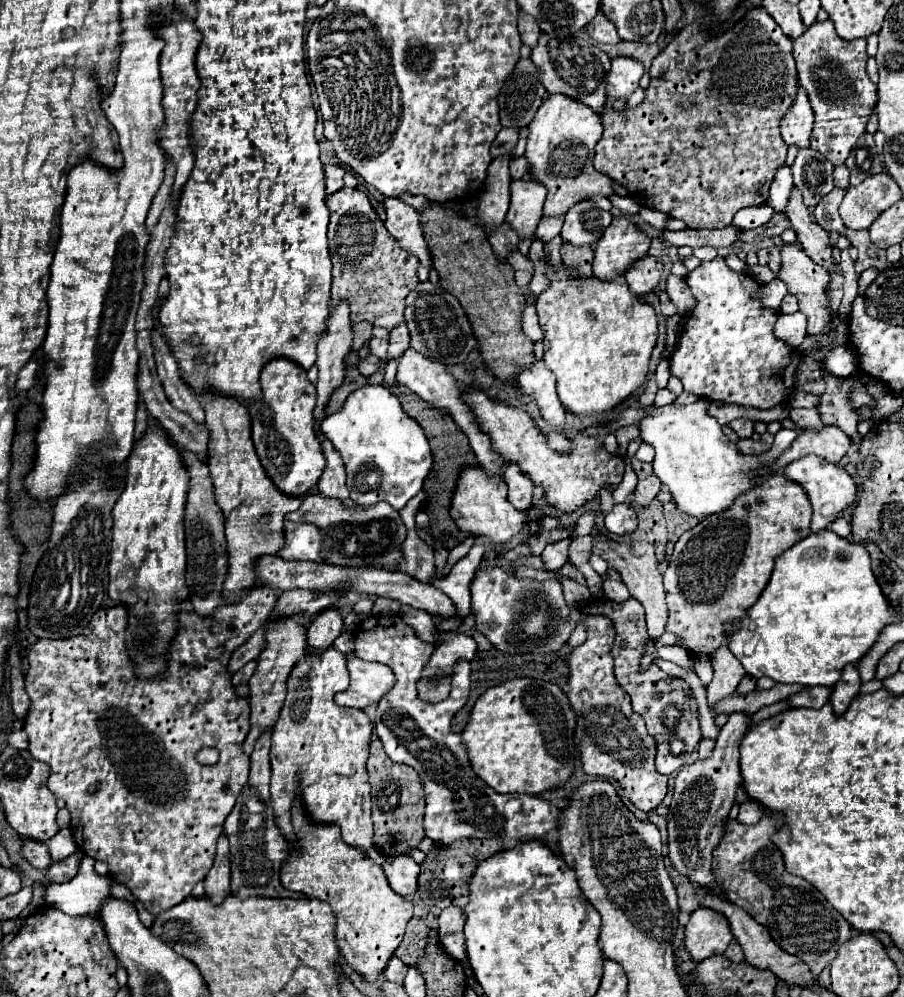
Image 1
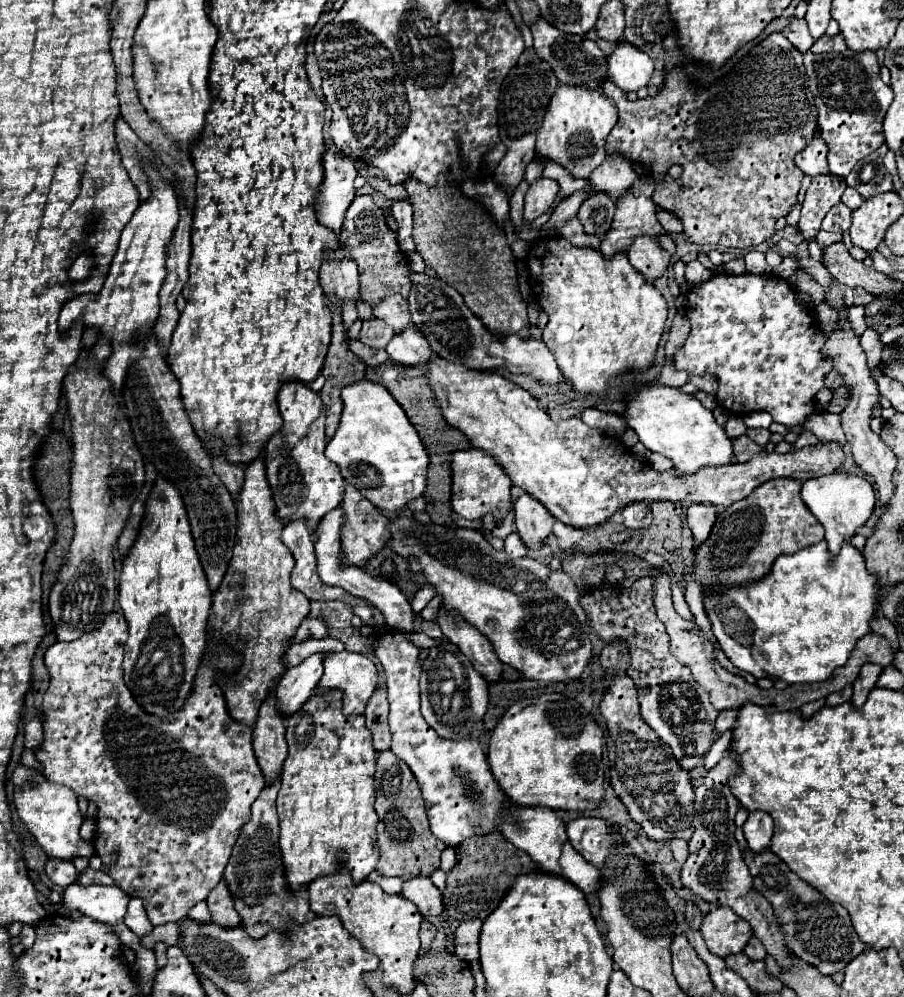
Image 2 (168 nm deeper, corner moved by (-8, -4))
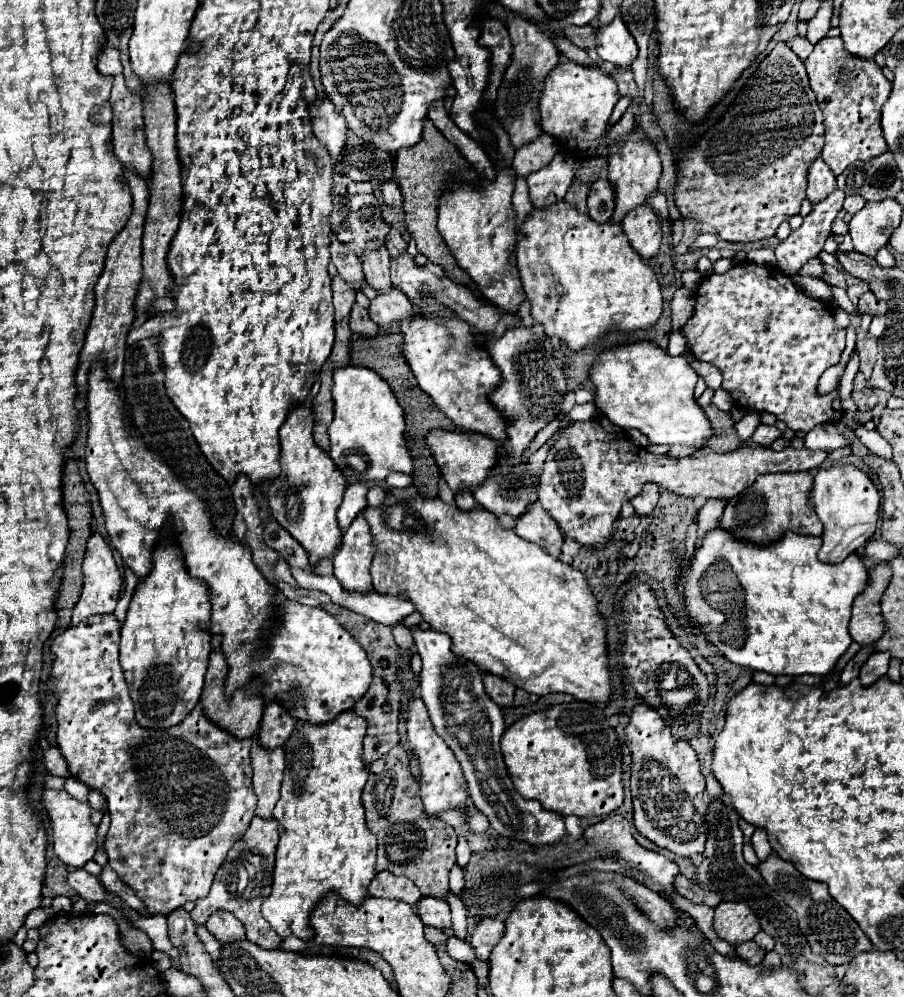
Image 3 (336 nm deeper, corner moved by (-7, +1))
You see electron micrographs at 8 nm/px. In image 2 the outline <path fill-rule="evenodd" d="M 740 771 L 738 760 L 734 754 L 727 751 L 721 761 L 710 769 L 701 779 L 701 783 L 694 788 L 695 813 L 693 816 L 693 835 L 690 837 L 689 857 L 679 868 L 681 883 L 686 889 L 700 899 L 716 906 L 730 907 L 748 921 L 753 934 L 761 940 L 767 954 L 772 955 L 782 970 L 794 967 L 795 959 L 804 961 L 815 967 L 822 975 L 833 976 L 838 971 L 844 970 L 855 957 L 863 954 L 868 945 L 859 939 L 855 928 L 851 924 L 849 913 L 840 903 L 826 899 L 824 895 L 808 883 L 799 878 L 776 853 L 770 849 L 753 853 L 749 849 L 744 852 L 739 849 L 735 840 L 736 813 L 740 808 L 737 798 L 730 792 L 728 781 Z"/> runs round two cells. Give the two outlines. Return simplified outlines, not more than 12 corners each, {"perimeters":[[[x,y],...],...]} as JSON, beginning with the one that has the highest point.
{"perimeters":[[[727,751],[694,788],[681,883],[733,909],[782,970],[796,956],[733,835]],[[776,853],[742,854],[796,959],[833,976],[868,948]]]}

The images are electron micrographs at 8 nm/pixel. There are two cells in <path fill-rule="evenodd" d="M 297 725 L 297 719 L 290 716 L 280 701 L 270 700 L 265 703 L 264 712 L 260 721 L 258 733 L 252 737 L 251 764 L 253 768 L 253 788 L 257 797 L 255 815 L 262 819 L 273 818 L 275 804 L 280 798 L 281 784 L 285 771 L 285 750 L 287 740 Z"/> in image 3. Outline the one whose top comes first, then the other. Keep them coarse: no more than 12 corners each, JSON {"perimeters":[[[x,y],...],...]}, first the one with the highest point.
{"perimeters":[[[280,701],[265,703],[259,745],[284,747],[297,719]],[[261,747],[250,756],[255,815],[273,818],[284,777],[285,750]]]}

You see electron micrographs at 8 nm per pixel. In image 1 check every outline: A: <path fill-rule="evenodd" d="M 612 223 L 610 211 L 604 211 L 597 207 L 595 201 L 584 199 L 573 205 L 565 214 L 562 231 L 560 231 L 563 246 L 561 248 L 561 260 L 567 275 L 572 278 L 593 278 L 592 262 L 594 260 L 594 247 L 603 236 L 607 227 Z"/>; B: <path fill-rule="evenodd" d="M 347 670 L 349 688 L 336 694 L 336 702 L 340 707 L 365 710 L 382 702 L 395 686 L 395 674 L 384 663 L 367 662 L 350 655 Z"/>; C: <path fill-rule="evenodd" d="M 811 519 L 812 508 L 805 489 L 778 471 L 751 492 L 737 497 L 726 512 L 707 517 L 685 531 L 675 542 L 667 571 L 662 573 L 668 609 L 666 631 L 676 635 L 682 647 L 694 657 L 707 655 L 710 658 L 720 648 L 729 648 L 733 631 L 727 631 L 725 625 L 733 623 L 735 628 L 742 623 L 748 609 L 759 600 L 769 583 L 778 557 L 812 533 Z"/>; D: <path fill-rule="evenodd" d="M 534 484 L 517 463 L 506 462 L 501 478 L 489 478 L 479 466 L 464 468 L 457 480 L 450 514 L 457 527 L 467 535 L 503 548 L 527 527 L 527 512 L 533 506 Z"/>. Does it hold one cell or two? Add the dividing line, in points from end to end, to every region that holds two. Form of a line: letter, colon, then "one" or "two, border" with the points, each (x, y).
A: two, border (564, 242), (570, 242), (577, 246), (587, 245), (593, 248)
B: one
C: one
D: two, border (501, 477), (507, 487), (508, 500), (517, 508), (527, 510)

